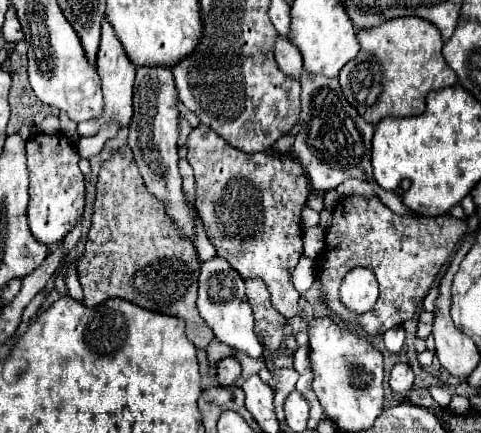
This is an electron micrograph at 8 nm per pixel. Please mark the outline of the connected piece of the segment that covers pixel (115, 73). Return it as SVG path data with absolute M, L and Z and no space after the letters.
M108 20L102 22L102 40L100 40L100 52L98 52L98 72L102 78L102 90L104 90L104 116L100 120L88 120L78 124L80 136L92 136L100 130L104 122L110 118L118 120L120 126L130 124L132 118L132 94L134 94L134 76L136 66L130 64L130 58L126 58L126 50L122 50L122 42L118 42L118 36L114 34L114 28Z

